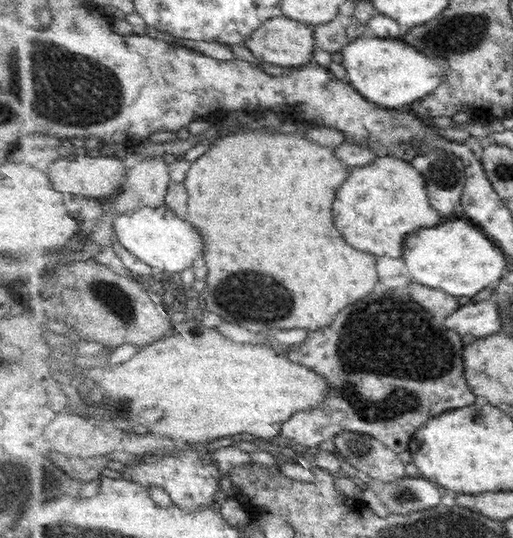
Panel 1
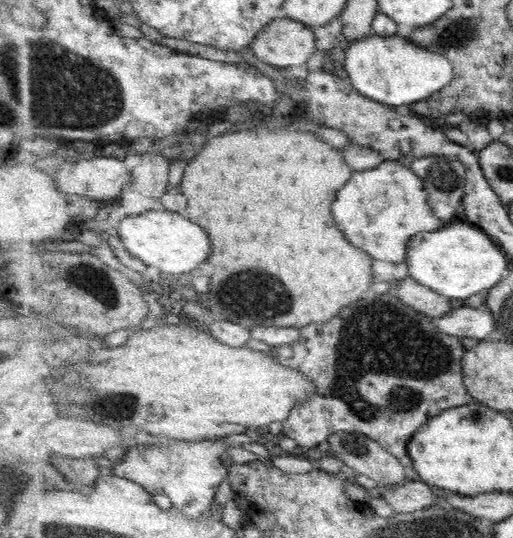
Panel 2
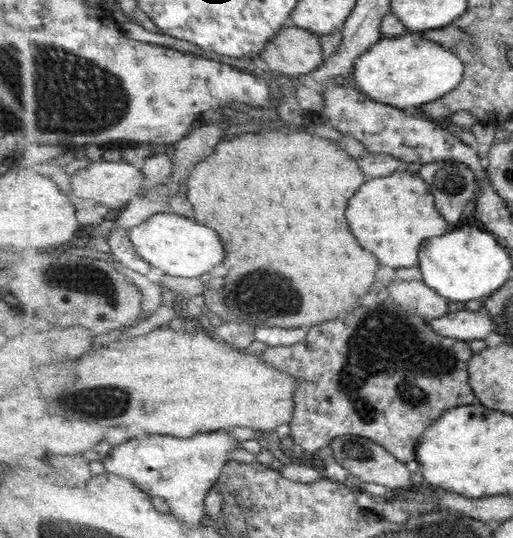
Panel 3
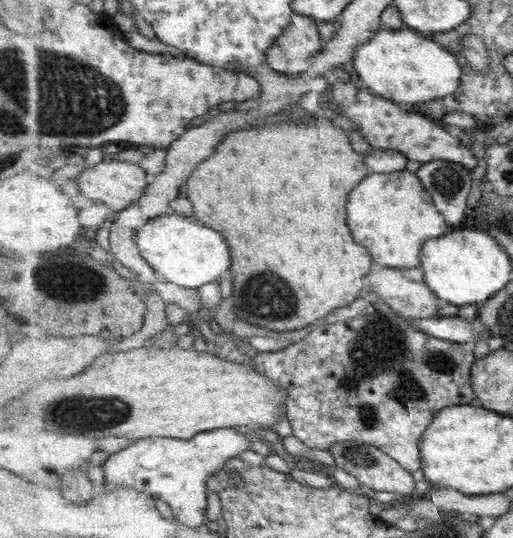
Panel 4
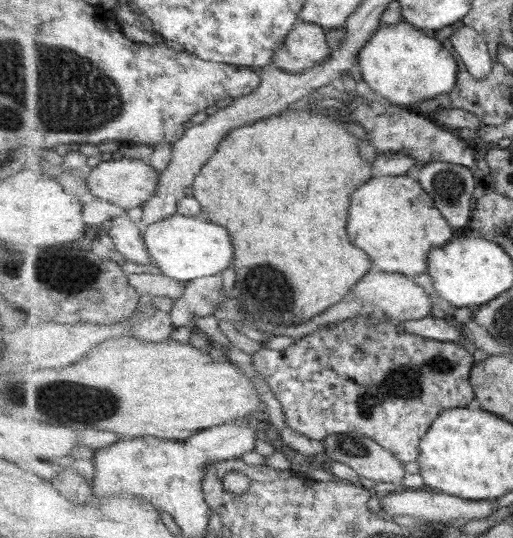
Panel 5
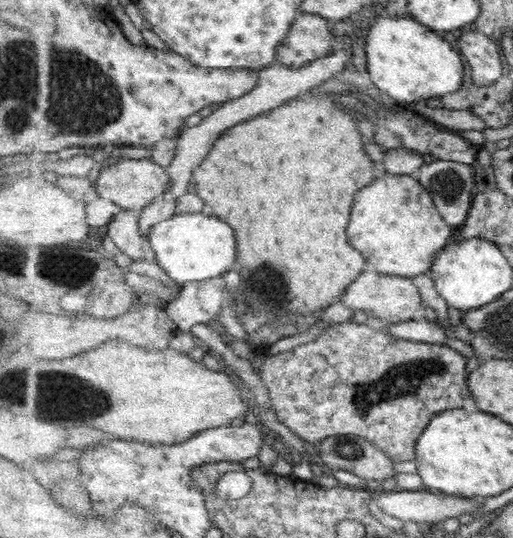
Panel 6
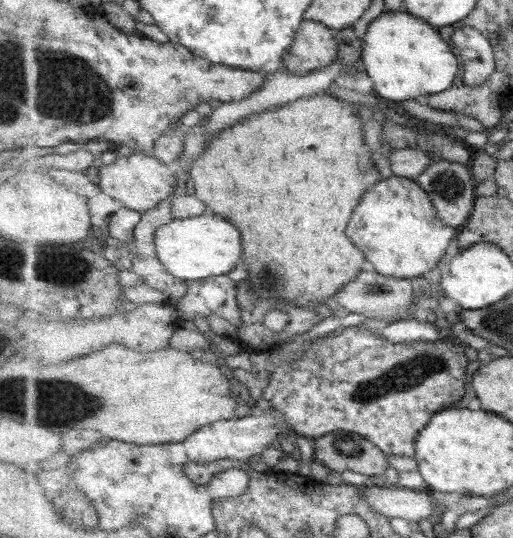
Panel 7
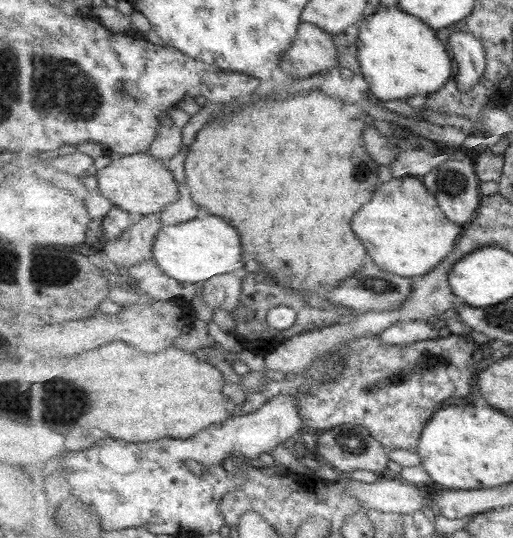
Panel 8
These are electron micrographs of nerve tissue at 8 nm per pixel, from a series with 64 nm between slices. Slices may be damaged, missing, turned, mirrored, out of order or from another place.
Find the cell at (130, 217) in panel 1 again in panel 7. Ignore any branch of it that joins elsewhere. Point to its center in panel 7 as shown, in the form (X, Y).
(197, 248)

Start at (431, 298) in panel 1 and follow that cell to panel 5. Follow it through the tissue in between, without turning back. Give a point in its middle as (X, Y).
(397, 296)

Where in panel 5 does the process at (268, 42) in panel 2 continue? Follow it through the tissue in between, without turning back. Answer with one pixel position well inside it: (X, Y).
(308, 46)

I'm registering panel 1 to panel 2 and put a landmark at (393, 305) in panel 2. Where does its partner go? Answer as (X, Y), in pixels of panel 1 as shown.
(394, 304)

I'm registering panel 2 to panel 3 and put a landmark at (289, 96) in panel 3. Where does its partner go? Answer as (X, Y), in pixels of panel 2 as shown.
(283, 88)

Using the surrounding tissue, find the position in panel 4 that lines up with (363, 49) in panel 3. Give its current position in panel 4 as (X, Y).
(361, 40)

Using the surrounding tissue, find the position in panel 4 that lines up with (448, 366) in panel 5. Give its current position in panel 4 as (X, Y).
(448, 365)

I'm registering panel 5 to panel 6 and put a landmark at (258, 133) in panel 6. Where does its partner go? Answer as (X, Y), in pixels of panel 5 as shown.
(260, 136)

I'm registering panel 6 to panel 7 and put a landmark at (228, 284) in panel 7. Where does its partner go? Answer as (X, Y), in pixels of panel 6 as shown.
(226, 287)

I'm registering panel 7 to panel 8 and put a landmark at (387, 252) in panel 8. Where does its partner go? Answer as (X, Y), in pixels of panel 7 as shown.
(381, 255)

